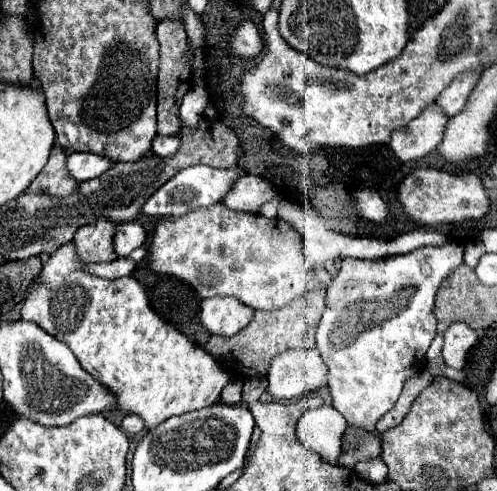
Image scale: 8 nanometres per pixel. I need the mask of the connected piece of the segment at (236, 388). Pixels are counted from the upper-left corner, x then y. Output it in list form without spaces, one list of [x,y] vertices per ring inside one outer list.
[[[232,379],[228,381],[228,385],[222,389],[222,395],[220,395],[220,401],[222,403],[228,403],[228,405],[236,405],[242,401],[242,379]]]

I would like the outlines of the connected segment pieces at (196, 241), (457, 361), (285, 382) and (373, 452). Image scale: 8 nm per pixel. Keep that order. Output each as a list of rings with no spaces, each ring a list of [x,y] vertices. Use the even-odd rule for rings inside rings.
[[[216,203],[184,217],[168,217],[158,223],[148,249],[150,267],[154,271],[184,279],[198,291],[200,297],[228,295],[254,309],[280,309],[292,299],[308,293],[308,269],[302,259],[302,239],[298,231],[282,219],[268,219],[258,213],[238,213],[222,203]]]
[[[462,321],[452,323],[448,327],[448,331],[444,331],[442,357],[444,357],[446,365],[452,369],[464,369],[466,355],[468,355],[470,347],[476,343],[476,339],[478,339],[476,331],[472,327],[468,327],[466,323],[462,323]]]
[[[290,349],[272,359],[268,369],[268,393],[274,399],[300,399],[304,393],[316,393],[328,387],[328,369],[318,349]]]
[[[348,425],[342,439],[342,455],[338,459],[340,467],[354,469],[358,461],[370,461],[380,457],[380,439],[374,431],[364,431],[354,425]]]

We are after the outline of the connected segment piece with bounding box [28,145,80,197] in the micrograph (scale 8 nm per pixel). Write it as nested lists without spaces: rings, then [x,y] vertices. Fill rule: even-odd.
[[[58,145],[52,147],[48,163],[38,173],[38,177],[30,183],[30,193],[44,193],[50,197],[66,197],[70,193],[76,193],[80,187],[80,181],[76,181],[68,169],[66,169],[68,153],[64,149],[58,149]]]

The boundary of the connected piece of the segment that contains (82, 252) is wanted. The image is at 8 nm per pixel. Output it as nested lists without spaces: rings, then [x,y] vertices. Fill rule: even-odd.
[[[98,217],[94,223],[88,223],[80,227],[74,235],[74,243],[78,247],[78,255],[86,263],[102,263],[102,261],[114,261],[118,255],[112,247],[112,237],[120,223]]]

